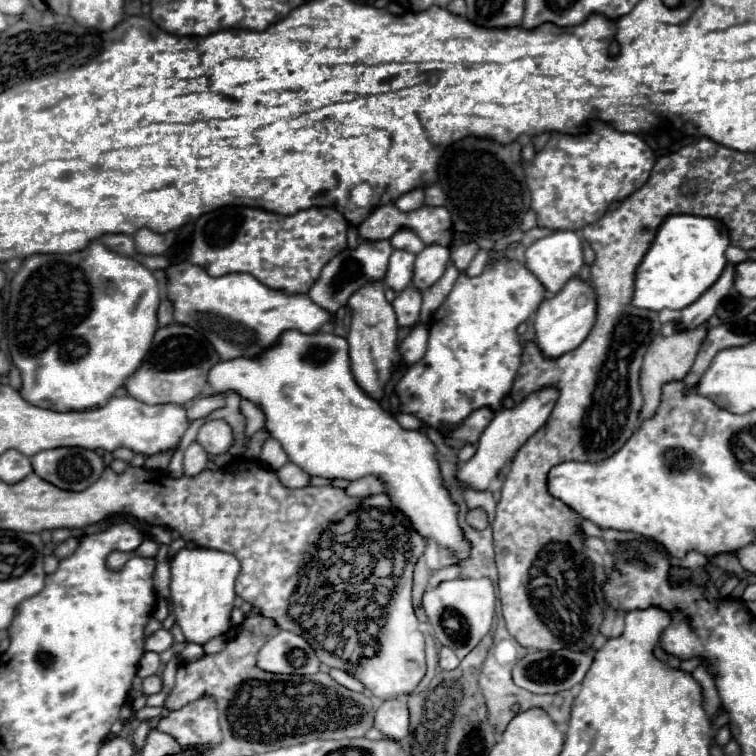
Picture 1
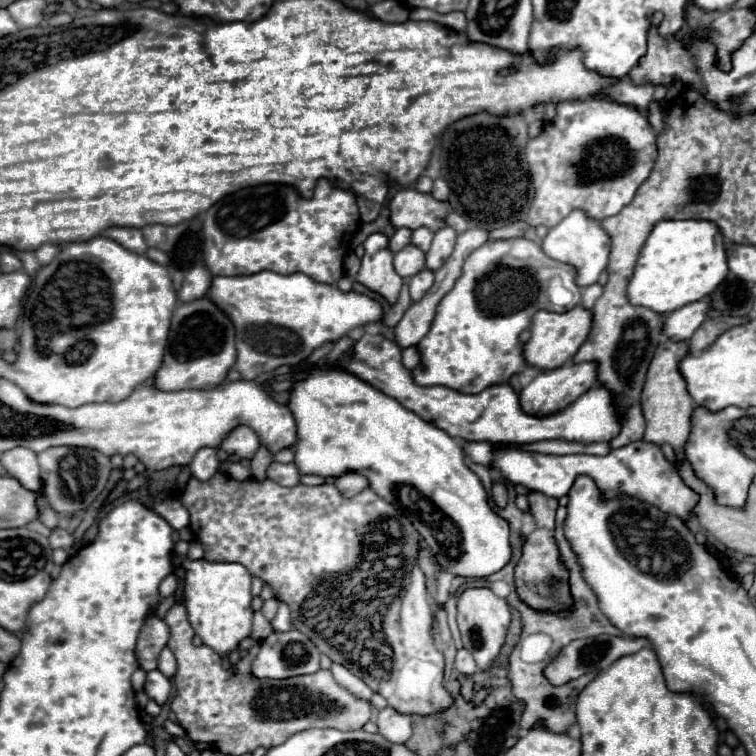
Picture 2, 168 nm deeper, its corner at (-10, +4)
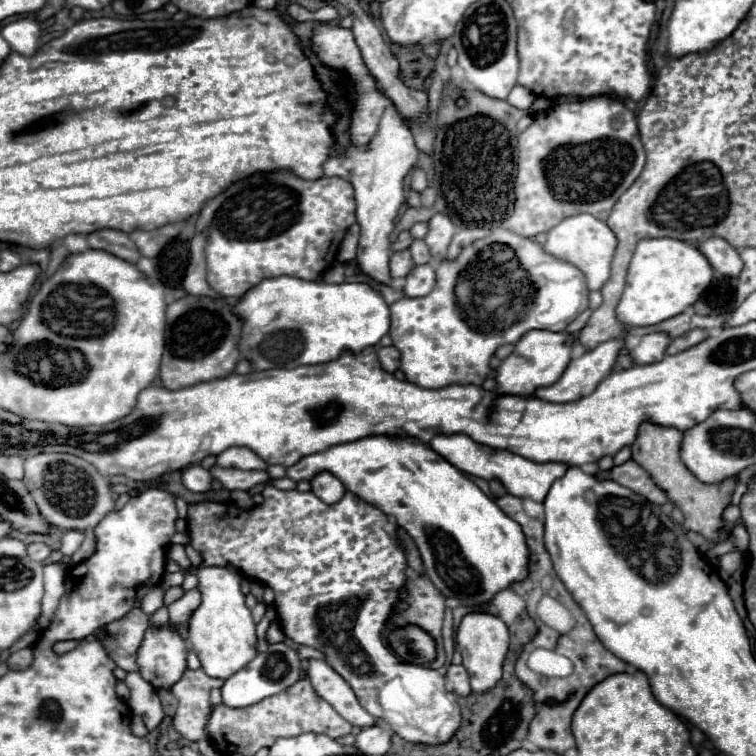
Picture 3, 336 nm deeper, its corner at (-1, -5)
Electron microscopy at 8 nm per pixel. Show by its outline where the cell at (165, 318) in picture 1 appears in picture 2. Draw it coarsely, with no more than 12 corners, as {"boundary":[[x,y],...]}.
{"boundary":[[203,266],[185,272],[177,292],[179,302],[203,298],[211,284],[211,272]]}

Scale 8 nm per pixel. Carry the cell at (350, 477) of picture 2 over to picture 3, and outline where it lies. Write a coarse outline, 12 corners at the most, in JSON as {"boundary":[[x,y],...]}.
{"boundary":[[328,471],[314,475],[312,493],[338,503],[346,493],[342,481]]}

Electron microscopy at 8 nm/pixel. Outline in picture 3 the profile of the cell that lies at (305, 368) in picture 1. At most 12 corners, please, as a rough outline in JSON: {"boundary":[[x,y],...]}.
{"boundary":[[410,437],[304,457],[408,531],[470,607],[528,577],[522,527]]}

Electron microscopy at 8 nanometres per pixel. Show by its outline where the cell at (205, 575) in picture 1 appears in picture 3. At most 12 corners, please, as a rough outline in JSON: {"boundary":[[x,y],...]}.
{"boundary":[[236,567],[198,569],[188,641],[228,679],[258,649]]}

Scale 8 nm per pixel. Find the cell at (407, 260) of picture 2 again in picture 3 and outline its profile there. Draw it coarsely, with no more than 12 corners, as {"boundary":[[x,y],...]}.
{"boundary":[[408,249],[392,253],[392,277],[406,277],[414,263]]}

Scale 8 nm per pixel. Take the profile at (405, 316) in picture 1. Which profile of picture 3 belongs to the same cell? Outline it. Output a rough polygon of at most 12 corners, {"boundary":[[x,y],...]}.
{"boundary":[[418,265],[406,275],[404,293],[424,297],[436,281],[432,265]]}

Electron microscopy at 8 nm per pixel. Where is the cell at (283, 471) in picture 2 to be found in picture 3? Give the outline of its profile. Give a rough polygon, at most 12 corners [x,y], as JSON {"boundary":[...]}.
{"boundary":[[210,467],[224,489],[248,491],[270,481],[266,471]]}

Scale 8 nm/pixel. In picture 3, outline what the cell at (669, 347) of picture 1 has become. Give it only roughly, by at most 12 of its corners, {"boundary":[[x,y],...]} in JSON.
{"boundary":[[642,425],[632,459],[684,513],[686,529],[726,541],[736,479],[696,479],[682,431]]}

